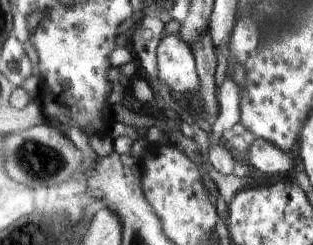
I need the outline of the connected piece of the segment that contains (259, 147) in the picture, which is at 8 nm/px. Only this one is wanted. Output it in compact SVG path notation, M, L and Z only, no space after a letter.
M256 138L253 144L247 148L249 162L259 172L267 174L285 174L294 167L294 159L291 153L283 152L271 142Z

